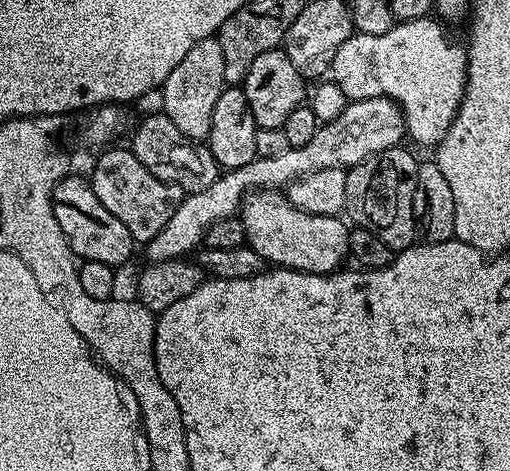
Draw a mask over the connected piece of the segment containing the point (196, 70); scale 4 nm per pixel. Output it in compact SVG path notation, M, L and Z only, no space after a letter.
M217 37L196 41L192 49L172 73L162 82L160 96L162 95L161 110L184 133L184 137L195 141L206 141L210 138L212 129L212 109L220 97L220 93L227 86L224 77L224 53Z

